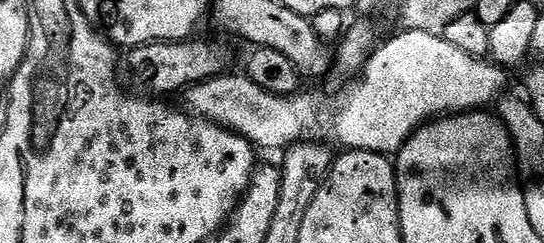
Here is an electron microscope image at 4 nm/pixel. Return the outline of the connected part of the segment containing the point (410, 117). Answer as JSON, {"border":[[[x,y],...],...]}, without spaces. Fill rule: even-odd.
{"border":[[[403,29],[402,34],[381,43],[374,55],[370,57],[365,70],[353,82],[343,85],[342,90],[331,102],[321,102],[310,94],[272,94],[260,88],[245,73],[227,72],[210,78],[206,82],[197,82],[185,91],[185,105],[189,113],[198,118],[207,118],[253,142],[259,151],[285,151],[298,142],[313,140],[323,144],[333,144],[346,150],[367,150],[387,156],[397,155],[410,137],[421,126],[433,122],[443,116],[478,112],[495,101],[503,93],[506,86],[507,71],[490,60],[473,58],[461,48],[448,44],[441,33]]]}

